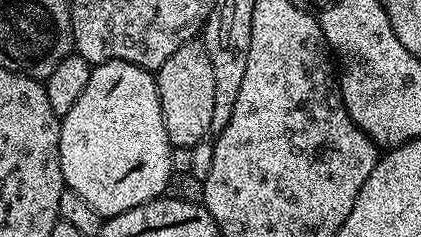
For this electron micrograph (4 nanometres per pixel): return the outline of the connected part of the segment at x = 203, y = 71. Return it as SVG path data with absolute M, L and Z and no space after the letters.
M202 38L191 39L165 65L154 72L155 84L159 90L161 113L165 121L165 133L172 147L196 147L202 139L212 134L213 125L213 61L209 61L209 53L205 49Z

